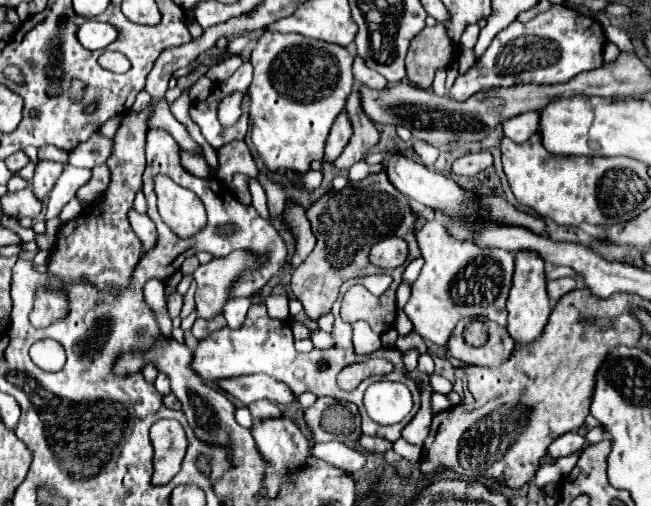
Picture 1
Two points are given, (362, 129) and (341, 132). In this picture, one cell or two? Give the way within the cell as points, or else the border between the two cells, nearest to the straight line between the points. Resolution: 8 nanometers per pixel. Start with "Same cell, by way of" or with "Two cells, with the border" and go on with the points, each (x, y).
Two cells, with the border (333, 163), (343, 153), (353, 133), (349, 116), (347, 116), (345, 111)

